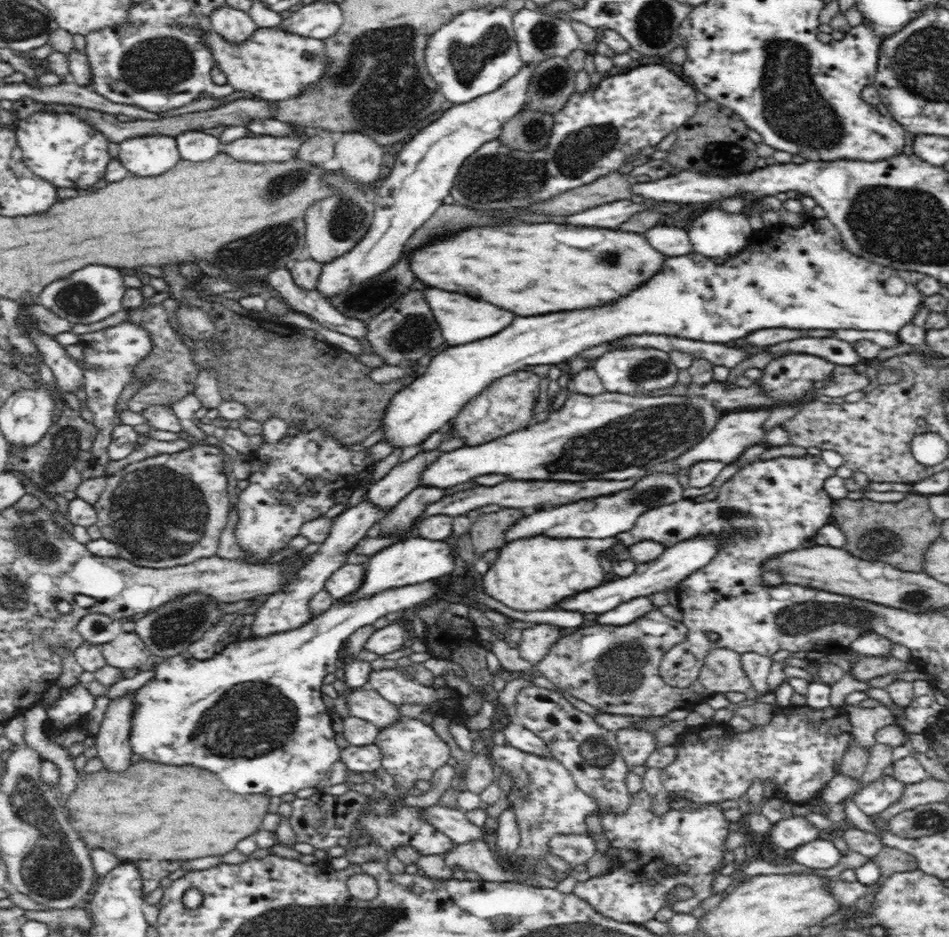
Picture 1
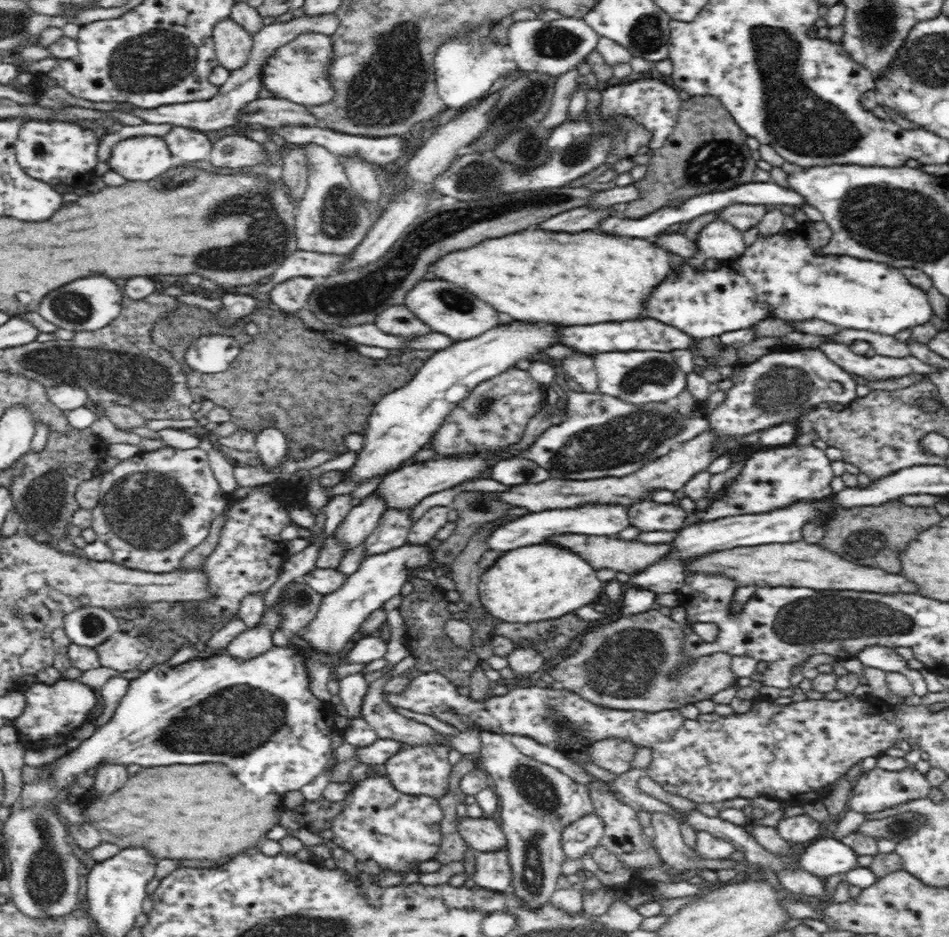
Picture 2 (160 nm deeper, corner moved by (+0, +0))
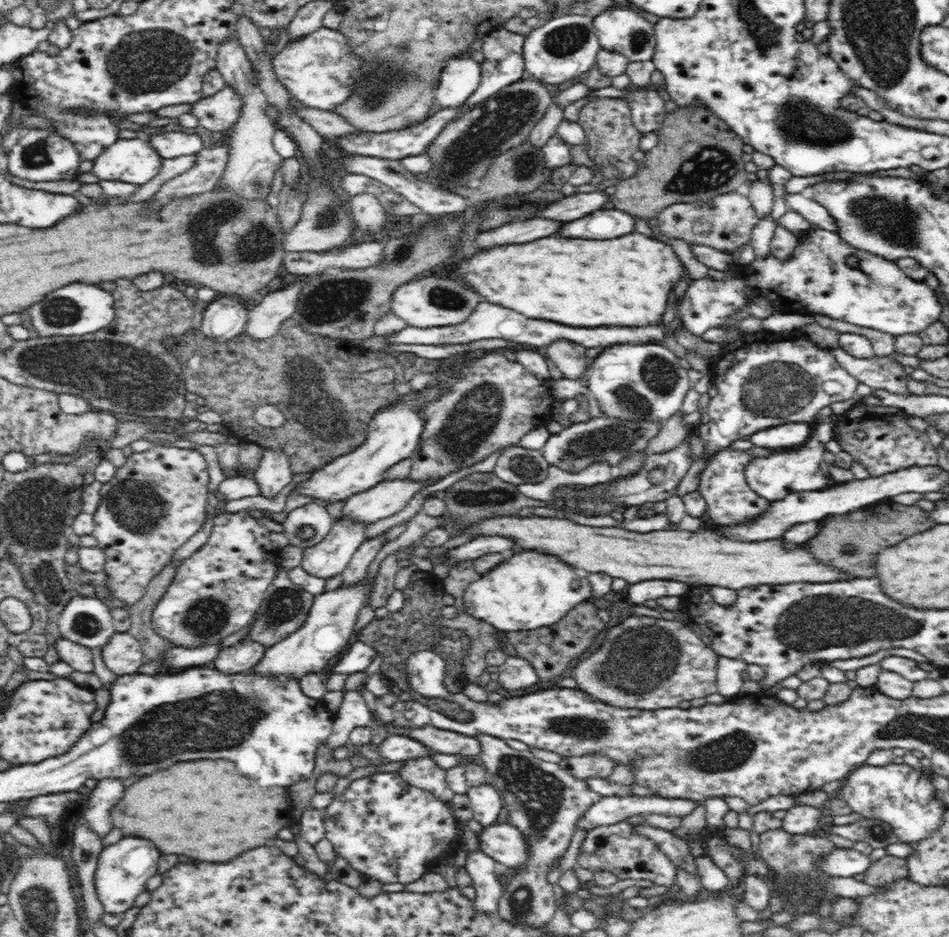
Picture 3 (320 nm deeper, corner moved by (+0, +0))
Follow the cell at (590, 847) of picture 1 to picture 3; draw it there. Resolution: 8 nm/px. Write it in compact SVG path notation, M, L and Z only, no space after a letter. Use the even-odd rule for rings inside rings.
M658 795L601 796L601 799L583 814L577 828L590 831L596 826L610 826L630 816L647 814L686 819L692 817L692 811L700 804L700 801L689 798L664 798Z

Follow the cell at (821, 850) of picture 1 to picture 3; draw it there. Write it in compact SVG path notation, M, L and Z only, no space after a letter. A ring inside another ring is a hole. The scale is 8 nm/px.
M837 848L826 860L819 862L819 868L826 874L836 877L853 877L864 874L873 862L868 855L858 853L856 850L842 850Z

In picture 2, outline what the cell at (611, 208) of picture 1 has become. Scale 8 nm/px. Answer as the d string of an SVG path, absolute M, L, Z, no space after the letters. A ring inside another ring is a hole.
M572 208L572 210L566 210L562 214L556 214L544 222L540 222L538 226L540 228L548 226L548 230L568 230L570 234L574 234L576 230L592 230L608 214L610 214L610 210Z

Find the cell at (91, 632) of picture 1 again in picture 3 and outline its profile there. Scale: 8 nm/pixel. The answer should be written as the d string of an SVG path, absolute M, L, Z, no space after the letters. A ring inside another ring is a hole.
M95 597L72 598L55 624L61 638L91 649L108 644L115 633L110 608Z

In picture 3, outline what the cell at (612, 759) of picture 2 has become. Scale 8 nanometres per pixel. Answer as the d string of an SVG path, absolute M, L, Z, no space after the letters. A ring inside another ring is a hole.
M602 754L564 757L558 765L579 782L588 782L592 778L607 778L615 766L614 761Z

